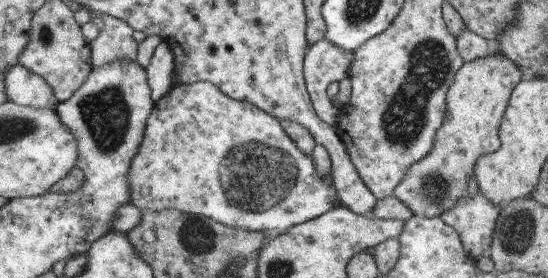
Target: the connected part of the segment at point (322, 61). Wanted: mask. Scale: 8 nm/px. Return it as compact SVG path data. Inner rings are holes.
M325 38L313 44L307 51L305 74L307 90L319 117L328 125L338 128L341 112L331 101L329 89L332 84L349 77L354 57L339 45Z

